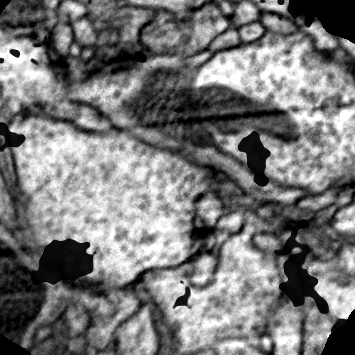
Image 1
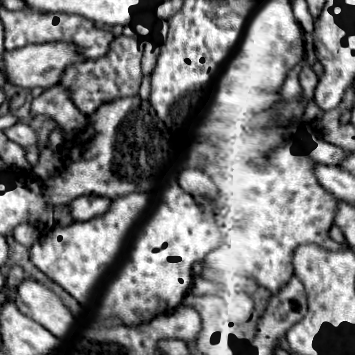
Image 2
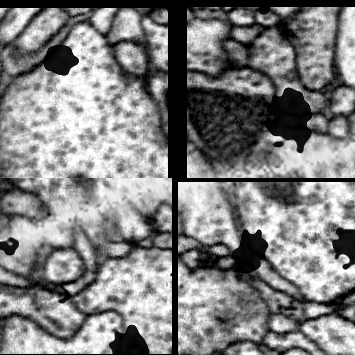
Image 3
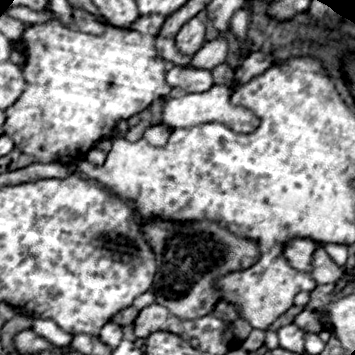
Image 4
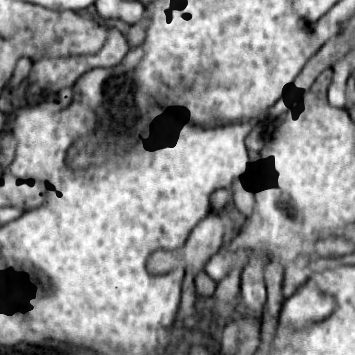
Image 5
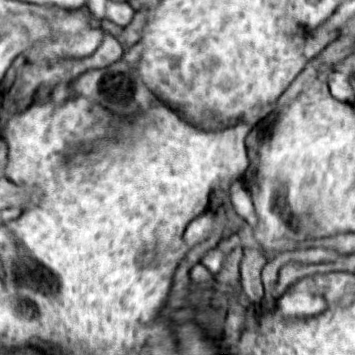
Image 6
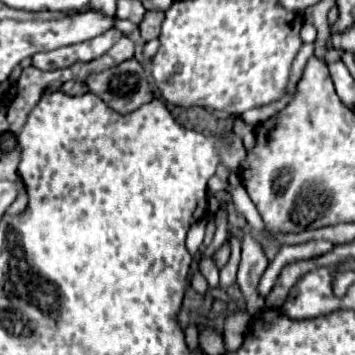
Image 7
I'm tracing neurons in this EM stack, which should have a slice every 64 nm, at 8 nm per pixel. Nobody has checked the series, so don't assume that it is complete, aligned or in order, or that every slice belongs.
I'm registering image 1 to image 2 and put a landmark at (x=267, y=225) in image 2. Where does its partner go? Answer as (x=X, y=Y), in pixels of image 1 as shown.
(x=220, y=294)

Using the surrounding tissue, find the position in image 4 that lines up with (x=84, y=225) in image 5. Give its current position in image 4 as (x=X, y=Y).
(x=281, y=197)

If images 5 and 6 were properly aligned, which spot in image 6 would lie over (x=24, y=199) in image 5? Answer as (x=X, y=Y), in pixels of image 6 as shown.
(x=20, y=201)

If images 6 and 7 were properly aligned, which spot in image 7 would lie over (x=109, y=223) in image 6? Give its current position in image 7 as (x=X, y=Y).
(x=112, y=230)

